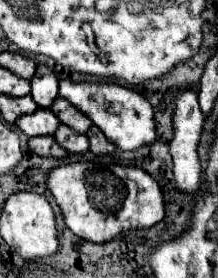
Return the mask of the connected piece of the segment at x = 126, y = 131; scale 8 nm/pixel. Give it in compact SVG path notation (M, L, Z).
M61 80L59 96L69 100L75 108L79 108L79 112L83 112L97 128L101 128L107 140L121 150L139 150L151 146L157 138L151 104L131 88L119 84L93 84L93 82L75 84L71 80Z

